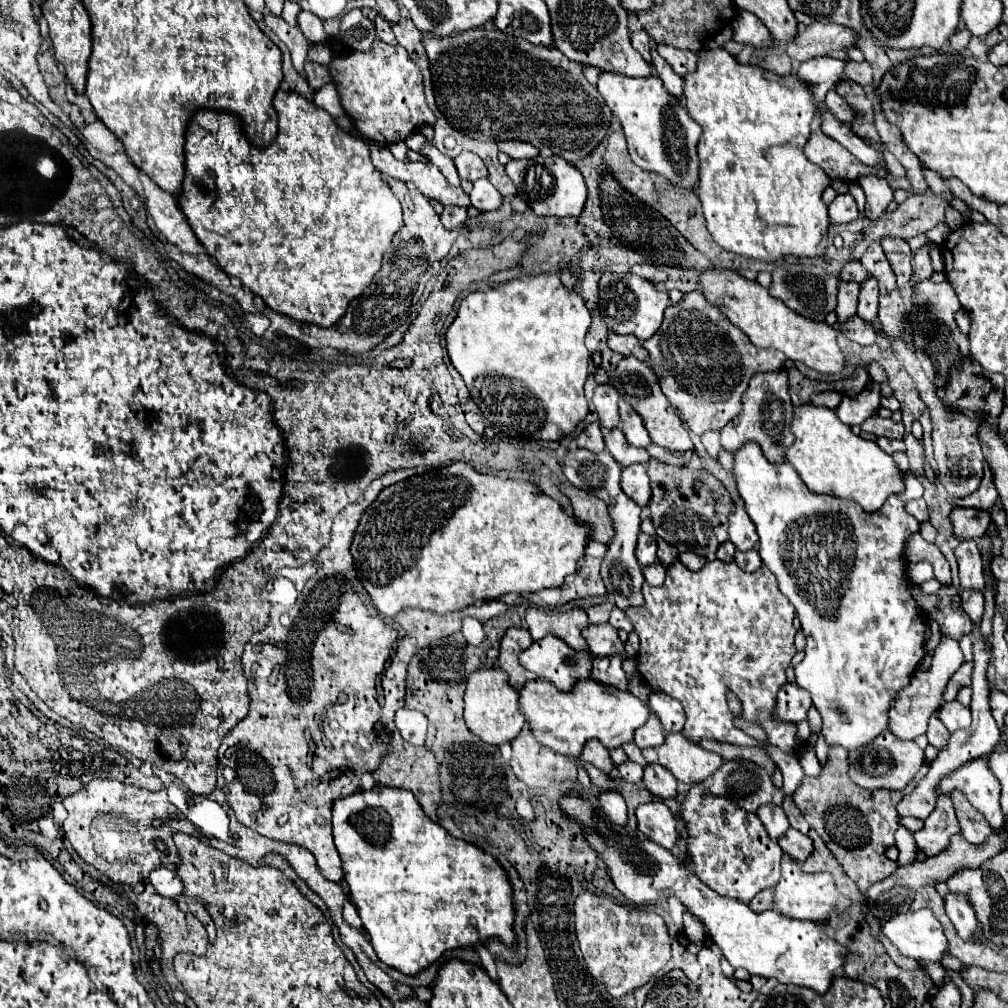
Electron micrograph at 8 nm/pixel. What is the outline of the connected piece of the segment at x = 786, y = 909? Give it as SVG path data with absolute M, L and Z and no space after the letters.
M783 857L781 863L781 879L779 883L773 887L775 891L775 911L787 915L787 917L795 917L795 919L809 919L809 921L821 921L821 919L829 919L829 913L833 909L837 911L845 911L849 899L839 895L833 883L833 877L825 871L821 873L805 873L799 863L795 863L789 857Z

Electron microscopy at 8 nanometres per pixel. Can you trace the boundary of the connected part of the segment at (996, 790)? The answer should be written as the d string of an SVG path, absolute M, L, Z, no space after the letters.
M989 755L963 765L959 771L953 771L939 785L941 793L951 793L953 789L963 791L969 803L987 817L993 829L1003 827L1003 811L999 803L1001 785L989 767Z

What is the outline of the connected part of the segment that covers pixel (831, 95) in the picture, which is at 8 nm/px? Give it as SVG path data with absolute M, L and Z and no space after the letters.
M831 89L831 91L827 93L827 109L829 109L829 111L833 113L833 117L839 119L841 123L851 123L853 117L855 117L853 109L847 105L845 99L841 99L841 97L835 93L835 89Z

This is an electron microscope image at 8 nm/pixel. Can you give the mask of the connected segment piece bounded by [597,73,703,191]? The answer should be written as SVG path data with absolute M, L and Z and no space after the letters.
M601 73L597 89L611 113L621 121L633 163L679 183L679 187L687 191L695 191L699 181L697 143L703 129L691 119L683 99L675 99L655 75L627 77L619 73Z

